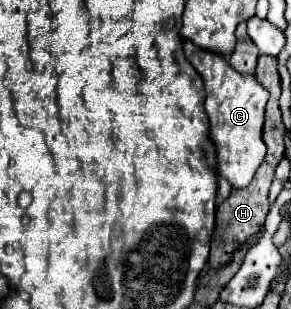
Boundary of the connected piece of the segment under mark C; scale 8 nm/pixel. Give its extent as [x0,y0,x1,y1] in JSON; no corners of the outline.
[184,41,268,187]

